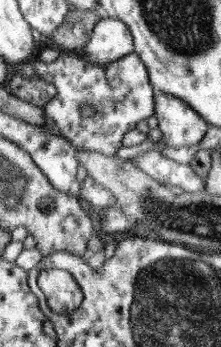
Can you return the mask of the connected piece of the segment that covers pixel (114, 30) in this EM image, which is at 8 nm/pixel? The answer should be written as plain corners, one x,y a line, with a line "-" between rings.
103,16
96,22
91,34
80,49
89,64
109,64
134,51
129,28
117,18

